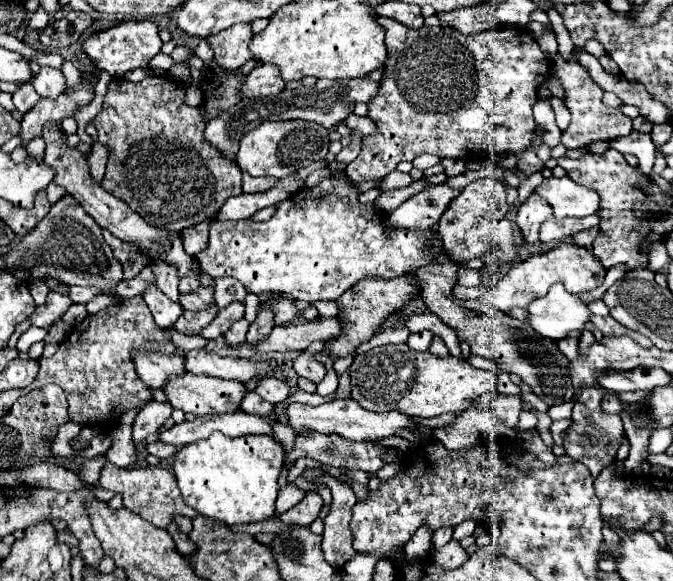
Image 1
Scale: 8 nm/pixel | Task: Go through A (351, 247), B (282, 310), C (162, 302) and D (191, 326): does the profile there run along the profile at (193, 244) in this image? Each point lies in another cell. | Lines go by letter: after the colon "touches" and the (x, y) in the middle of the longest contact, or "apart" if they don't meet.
A: touches (207, 239)
B: apart
C: apart
D: apart

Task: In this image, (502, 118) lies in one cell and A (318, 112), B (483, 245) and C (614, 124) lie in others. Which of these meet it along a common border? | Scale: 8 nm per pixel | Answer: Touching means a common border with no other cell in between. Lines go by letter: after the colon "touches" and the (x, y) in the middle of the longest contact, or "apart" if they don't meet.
A: touches (376, 93)
B: apart
C: touches (549, 69)

